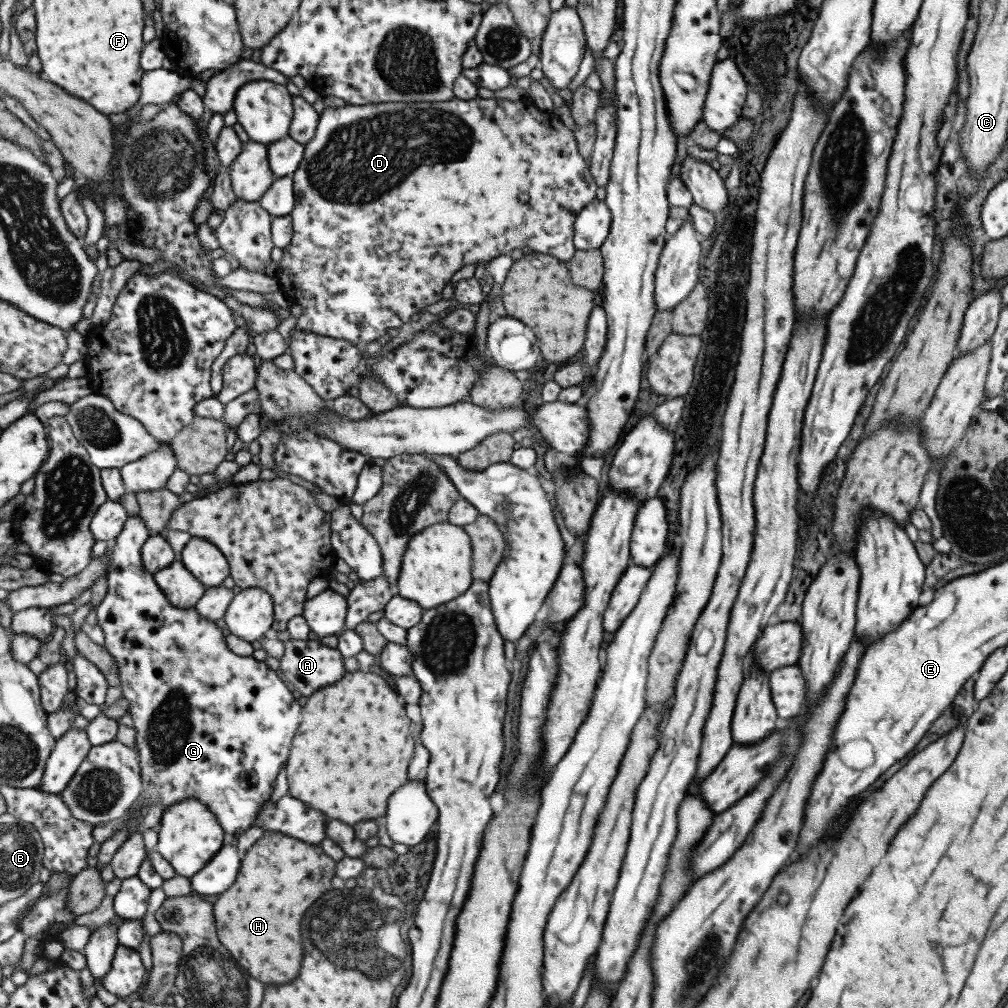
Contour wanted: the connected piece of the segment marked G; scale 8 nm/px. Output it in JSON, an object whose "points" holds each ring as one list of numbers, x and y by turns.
{"points":[[140,516,129,518,122,535,114,541,115,548,112,564,110,565,107,583,108,593,97,607,98,625,102,629,105,638,105,649,115,658,120,677,121,687,124,696,130,704,130,716,132,717,134,727,137,729,137,749,142,765,142,779,145,790,142,793,142,802,144,808,149,810,157,802,161,802,163,810,185,800,187,798,196,798,206,804,211,812,214,812,225,829,228,842,235,844,239,836,243,836,251,826,256,824,264,804,271,800,273,790,277,786,277,778,281,774,283,765,287,765,288,759,293,748,294,738,299,727,302,724,302,707,297,702,298,694,283,678,277,676,277,672,271,670,264,661,255,660,251,656,238,656,229,649,225,634,221,628,215,624,215,621,204,617,196,607,190,609,177,608,159,587,153,573,147,571,142,550,147,540,153,534,147,528,145,520]]}

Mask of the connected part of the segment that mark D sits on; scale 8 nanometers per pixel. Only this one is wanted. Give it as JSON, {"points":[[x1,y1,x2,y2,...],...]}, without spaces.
{"points":[[476,97,472,100,458,100,453,98,451,100,445,100,443,102,411,102,411,103,380,103,371,105,345,105,342,108,330,108,328,107,323,114,320,114,319,124,316,130,316,135,311,142,306,144,306,151,304,152,304,160,301,162,300,168,294,173,294,189,297,202,293,212,292,221,294,224,294,235,289,246,283,249,283,257,278,263,278,271,275,276,279,279,281,291,289,297,292,302,300,304,303,310,303,314,297,319,296,325,298,329,304,331,316,332,323,336,330,336,339,340,348,340,353,344,363,346,367,342,373,342,377,338,380,338,388,328,398,329,402,324,409,322,409,317,413,314,419,313,421,309,425,309,433,302,441,299,441,290,448,283,449,278,454,272,457,272,462,266,467,264,475,264,476,262,488,262,495,256,501,256,501,254,508,254,515,248,523,248,523,246,529,246,534,252,539,252,545,255,554,256,557,260,561,260,566,263,576,251,573,246,573,223,576,214,586,205,595,199,595,190,597,190,596,184,593,182,593,178,590,174,590,165,587,165,583,161,583,157,579,156,576,151,576,142,574,134,571,130,567,129,556,114,547,111,537,110,534,108,532,102,528,99,520,101,513,100,501,100,497,98,483,98]]}

